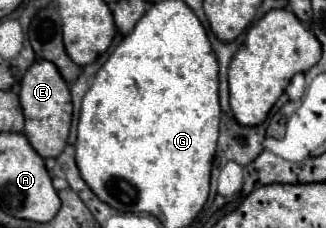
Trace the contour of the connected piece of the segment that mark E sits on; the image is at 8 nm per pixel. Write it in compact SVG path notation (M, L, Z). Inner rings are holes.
M37 60L25 72L25 76L21 80L19 100L21 100L23 114L25 114L23 134L27 136L29 144L33 146L33 150L41 158L57 158L63 152L65 144L67 144L67 136L69 136L69 128L71 128L73 106L71 106L69 86L61 78L61 74L59 74L59 70L55 68L53 62Z

